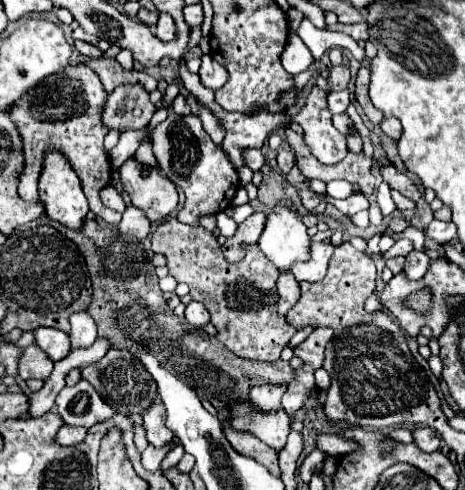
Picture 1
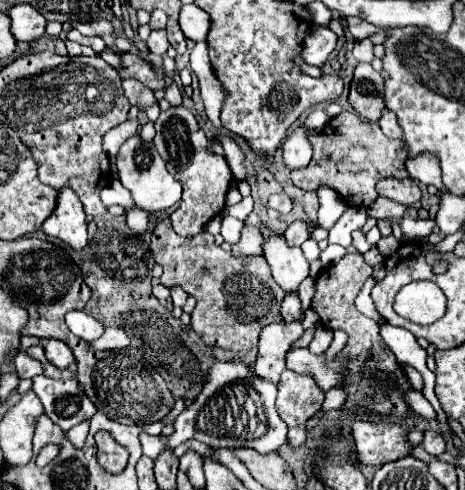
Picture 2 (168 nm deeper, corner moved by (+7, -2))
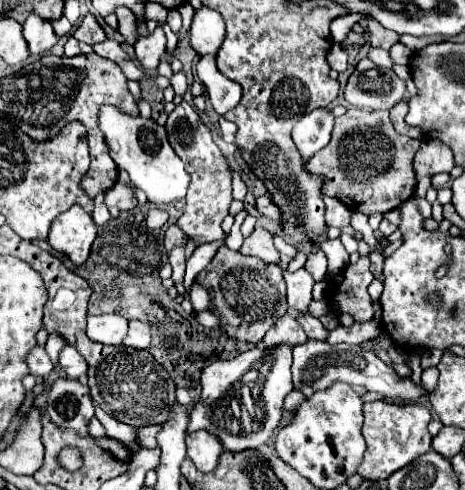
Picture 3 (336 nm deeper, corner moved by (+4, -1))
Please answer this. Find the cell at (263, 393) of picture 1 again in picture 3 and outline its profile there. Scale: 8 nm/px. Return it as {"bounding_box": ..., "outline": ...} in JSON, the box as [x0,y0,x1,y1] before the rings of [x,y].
{"bounding_box":[263,314,307,348],"outline":[[[283,314],[283,318],[279,318],[279,322],[275,322],[275,326],[265,334],[263,342],[267,348],[279,346],[281,342],[295,346],[297,342],[307,342],[307,336],[299,326],[299,322],[295,322],[295,316]]]}

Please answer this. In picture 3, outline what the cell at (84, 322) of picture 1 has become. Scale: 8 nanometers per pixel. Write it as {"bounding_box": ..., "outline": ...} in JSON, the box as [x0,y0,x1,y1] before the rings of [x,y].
{"bounding_box":[87,314,129,346],"outline":[[[99,314],[87,318],[87,336],[101,344],[121,346],[127,336],[129,320],[121,314]]]}

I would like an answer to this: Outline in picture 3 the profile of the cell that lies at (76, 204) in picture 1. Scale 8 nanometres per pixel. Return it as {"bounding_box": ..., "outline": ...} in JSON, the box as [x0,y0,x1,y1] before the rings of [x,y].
{"bounding_box":[49,206,97,266],"outline":[[[73,206],[55,218],[49,232],[49,244],[63,252],[73,266],[81,266],[87,260],[95,238],[97,224],[81,206]]]}

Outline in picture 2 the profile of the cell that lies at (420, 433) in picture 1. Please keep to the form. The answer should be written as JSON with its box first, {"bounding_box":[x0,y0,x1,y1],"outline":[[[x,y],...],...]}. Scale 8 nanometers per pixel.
{"bounding_box":[420,431,446,457],"outline":[[[426,431],[426,433],[424,433],[424,441],[422,441],[420,445],[422,445],[430,455],[434,455],[434,457],[442,455],[442,453],[444,453],[444,447],[446,447],[444,437],[442,437],[440,433],[436,433],[436,431]]]}

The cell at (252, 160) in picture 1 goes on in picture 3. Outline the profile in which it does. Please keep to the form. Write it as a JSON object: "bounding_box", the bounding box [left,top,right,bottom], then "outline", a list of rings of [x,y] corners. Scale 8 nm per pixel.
{"bounding_box":[197,56,241,116],"outline":[[[201,56],[197,64],[197,74],[207,90],[207,96],[213,104],[214,110],[223,116],[226,112],[233,109],[241,100],[241,86],[229,78],[225,78],[217,64],[215,56]]]}

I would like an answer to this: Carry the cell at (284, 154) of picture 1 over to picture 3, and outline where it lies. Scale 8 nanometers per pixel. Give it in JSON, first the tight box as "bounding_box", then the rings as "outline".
{"bounding_box":[293,108,335,160],"outline":[[[317,108],[305,114],[297,126],[293,128],[293,142],[299,148],[303,160],[309,160],[315,152],[319,152],[331,140],[335,116],[327,108]]]}

